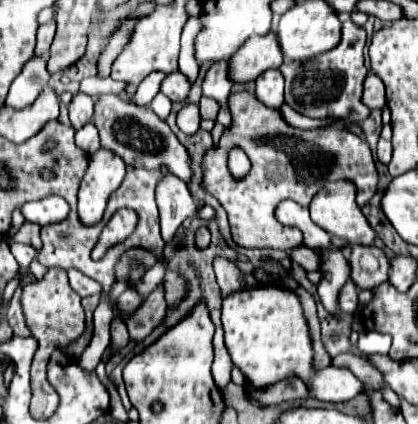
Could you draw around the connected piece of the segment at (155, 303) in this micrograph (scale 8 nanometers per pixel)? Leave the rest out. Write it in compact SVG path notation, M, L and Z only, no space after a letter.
M157 286L157 290L145 302L141 302L141 306L133 314L121 314L121 310L117 308L117 302L113 302L113 314L123 318L135 342L149 336L151 330L157 324L161 324L161 320L165 318L165 308L167 308L167 302L165 302L161 286Z

